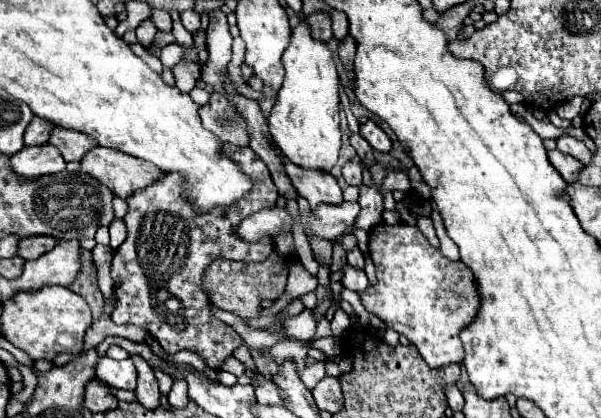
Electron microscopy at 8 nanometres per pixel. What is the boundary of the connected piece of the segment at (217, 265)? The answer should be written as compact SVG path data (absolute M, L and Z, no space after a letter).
M277 250L265 262L235 262L225 258L215 258L203 272L203 290L207 292L213 306L233 312L241 318L255 318L261 310L261 300L277 300L285 292L289 266L293 256L281 256Z

